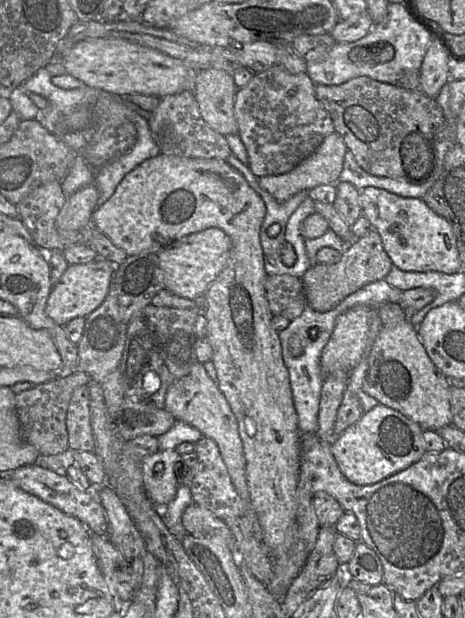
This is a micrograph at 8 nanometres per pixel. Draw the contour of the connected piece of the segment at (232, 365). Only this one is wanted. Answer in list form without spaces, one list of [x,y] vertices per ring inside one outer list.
[[[159,153],[157,156],[143,161],[123,177],[110,198],[94,209],[91,216],[91,223],[104,233],[115,246],[124,250],[128,256],[137,255],[142,252],[158,252],[183,236],[210,227],[220,228],[230,237],[231,249],[227,263],[216,279],[210,284],[201,299],[201,313],[207,319],[205,339],[213,350],[212,362],[218,377],[217,386],[228,401],[238,423],[238,433],[243,444],[246,459],[246,479],[250,493],[250,507],[253,509],[261,528],[263,543],[270,553],[272,560],[276,560],[279,557],[284,557],[288,553],[295,540],[297,527],[297,487],[300,478],[301,432],[293,403],[289,372],[283,361],[278,332],[271,324],[273,313],[270,310],[265,291],[267,273],[264,267],[264,255],[260,243],[260,229],[265,214],[266,206],[261,196],[248,184],[244,176],[227,161],[217,158],[189,158]]]

